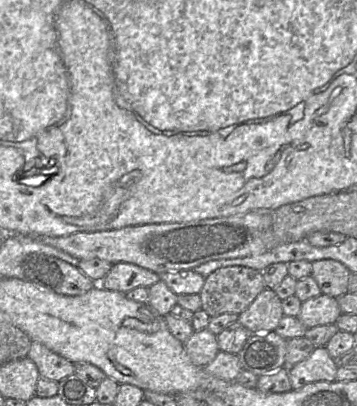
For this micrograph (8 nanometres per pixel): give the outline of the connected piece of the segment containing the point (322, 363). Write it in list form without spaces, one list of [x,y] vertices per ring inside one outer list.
[[[316,347],[308,358],[287,369],[291,389],[299,390],[313,382],[336,381],[338,365],[325,347]]]

